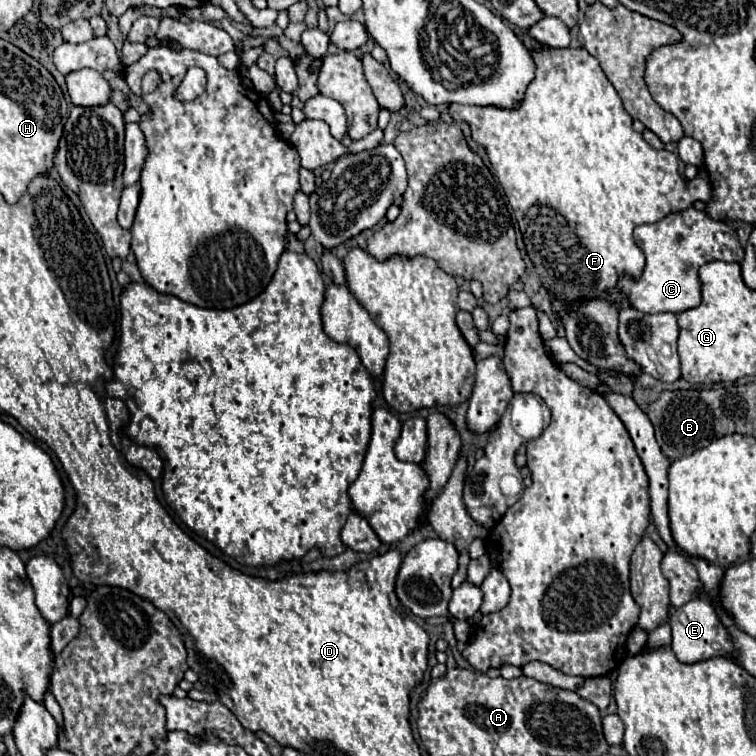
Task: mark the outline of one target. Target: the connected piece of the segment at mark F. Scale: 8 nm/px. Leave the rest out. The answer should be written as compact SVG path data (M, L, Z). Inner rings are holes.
M539 48L539 50L531 50L531 56L533 56L533 62L535 62L535 78L527 86L525 98L521 100L521 104L517 108L503 110L503 108L497 108L497 106L449 104L449 114L451 114L451 118L455 122L467 122L469 128L471 128L473 140L485 148L485 152L489 156L489 162L493 166L493 172L495 172L497 180L501 182L501 186L505 190L505 196L507 196L507 200L509 200L509 204L511 204L511 208L513 208L513 212L517 216L517 224L519 224L519 230L523 232L523 240L525 240L525 250L527 250L529 258L533 260L535 270L539 272L539 276L541 276L541 280L543 280L543 284L545 284L545 288L547 288L547 292L551 296L553 310L555 310L557 318L567 312L567 304L575 302L579 298L603 296L603 298L615 300L619 304L627 304L627 298L619 292L615 282L617 282L617 278L621 274L629 274L633 278L639 278L639 274L641 274L641 270L645 266L645 256L643 256L641 248L633 242L633 228L639 226L639 224L651 224L651 222L661 220L663 216L667 216L671 212L689 208L689 206L693 206L695 200L709 202L711 200L711 184L709 184L707 172L701 166L699 174L689 184L683 182L683 178L679 174L679 166L677 166L679 158L673 152L651 148L643 140L643 136L633 130L633 126L631 126L633 118L625 112L619 94L615 92L613 84L603 74L603 70L599 66L599 60L595 56L591 56L585 48Z

